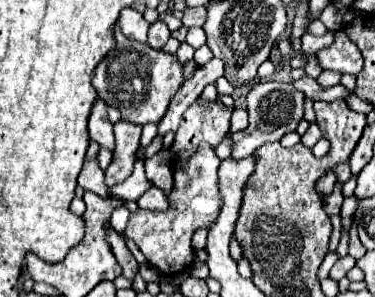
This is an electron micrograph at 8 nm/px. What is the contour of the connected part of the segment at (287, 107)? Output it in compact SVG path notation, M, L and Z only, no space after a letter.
M259 83L247 93L247 113L249 113L249 127L245 130L229 134L231 141L231 159L241 161L243 157L249 157L253 151L261 147L267 141L279 141L285 133L295 131L299 119L303 117L303 99L305 95L297 91L291 83Z

